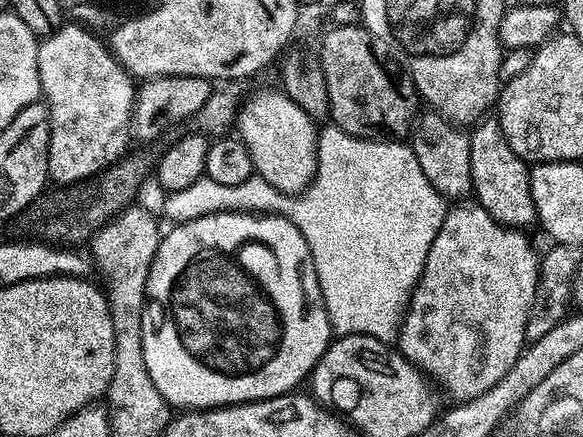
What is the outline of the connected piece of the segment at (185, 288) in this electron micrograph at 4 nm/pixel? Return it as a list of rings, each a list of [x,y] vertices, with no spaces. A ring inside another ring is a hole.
[[[220,212],[206,214],[205,217],[194,218],[192,221],[177,223],[175,226],[169,227],[168,232],[163,233],[158,250],[154,254],[154,262],[150,266],[150,274],[146,282],[147,300],[144,301],[144,313],[142,314],[142,354],[146,354],[146,370],[150,370],[150,382],[154,382],[154,386],[158,386],[158,394],[162,394],[162,398],[168,401],[169,405],[180,407],[180,410],[207,410],[210,408],[227,408],[229,404],[253,404],[256,400],[269,400],[275,396],[282,396],[286,392],[290,392],[301,387],[300,383],[307,381],[312,374],[312,367],[322,358],[324,351],[328,349],[328,345],[334,339],[334,333],[330,326],[330,318],[326,310],[326,302],[322,298],[322,290],[318,286],[318,274],[314,270],[314,258],[310,258],[310,246],[306,246],[306,238],[302,238],[302,234],[298,230],[298,226],[294,226],[294,222],[290,222],[281,216],[271,214],[249,214],[246,212]]]

